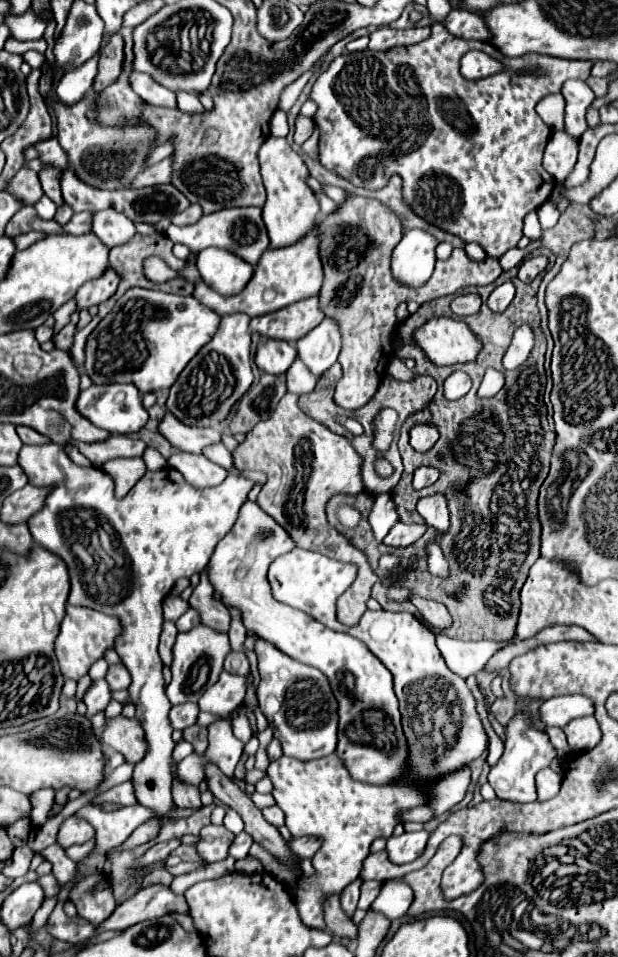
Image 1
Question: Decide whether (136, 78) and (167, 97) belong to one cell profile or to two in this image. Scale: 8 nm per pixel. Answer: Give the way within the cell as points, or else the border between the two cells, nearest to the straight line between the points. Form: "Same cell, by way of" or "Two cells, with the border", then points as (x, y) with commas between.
Same cell, by way of (149, 95)

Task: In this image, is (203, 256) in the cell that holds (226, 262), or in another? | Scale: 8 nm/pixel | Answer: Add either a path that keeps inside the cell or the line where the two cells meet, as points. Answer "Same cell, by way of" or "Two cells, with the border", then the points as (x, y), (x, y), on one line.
Same cell, by way of (215, 259)

